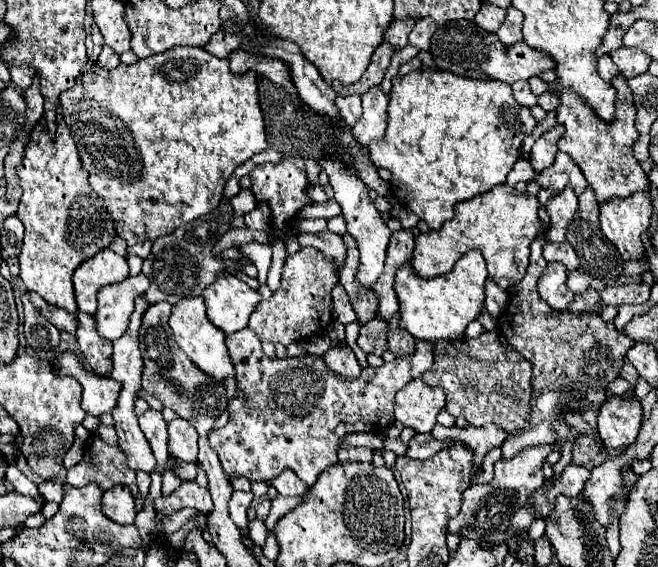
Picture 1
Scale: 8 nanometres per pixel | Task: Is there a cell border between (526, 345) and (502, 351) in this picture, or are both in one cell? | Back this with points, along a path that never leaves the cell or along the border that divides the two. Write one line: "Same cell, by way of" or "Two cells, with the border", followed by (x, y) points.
Two cells, with the border (498, 328), (508, 340), (508, 343), (511, 343), (512, 347), (520, 355), (528, 358), (528, 361), (531, 361), (533, 365), (531, 424), (526, 428)

